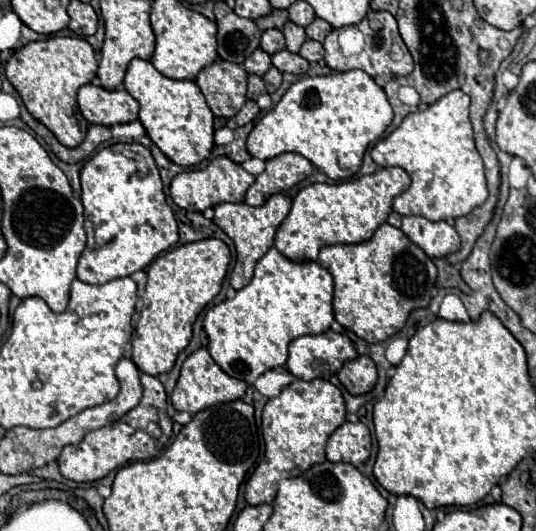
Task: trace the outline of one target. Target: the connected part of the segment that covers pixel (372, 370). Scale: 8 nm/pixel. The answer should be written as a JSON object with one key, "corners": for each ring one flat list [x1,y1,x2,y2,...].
{"corners":[[358,355,344,363,338,379,352,395,364,395,376,385,376,365,368,355]]}

